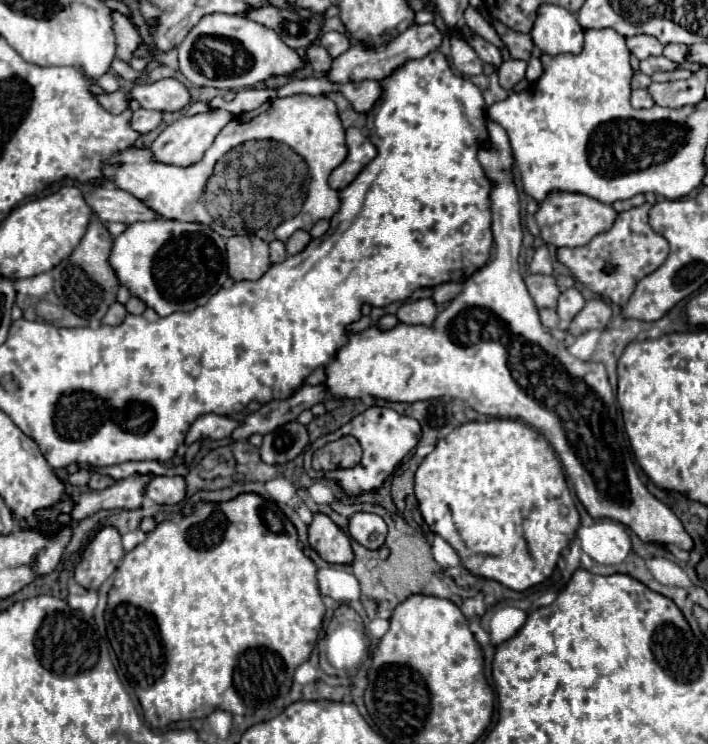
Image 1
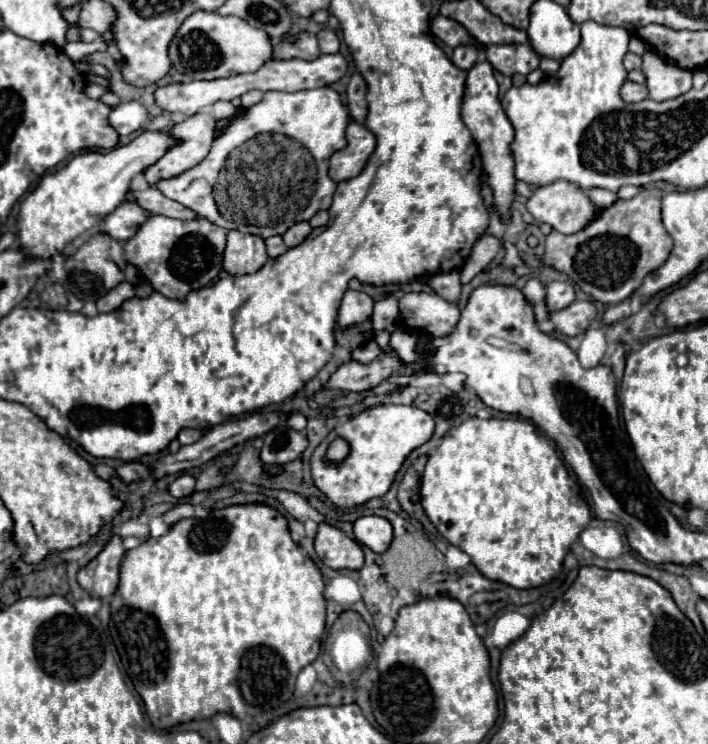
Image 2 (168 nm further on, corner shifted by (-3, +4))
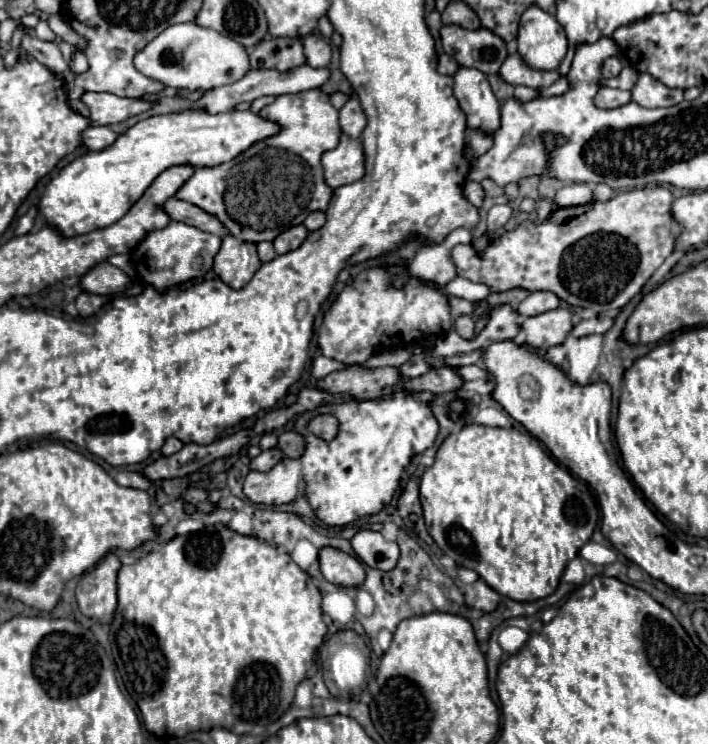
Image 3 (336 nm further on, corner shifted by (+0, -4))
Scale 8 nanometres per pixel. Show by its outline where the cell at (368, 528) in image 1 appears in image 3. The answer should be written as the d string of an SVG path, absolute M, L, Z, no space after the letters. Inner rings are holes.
M359 531L351 539L353 551L357 557L367 563L369 567L391 571L397 565L399 559L399 545L395 541L383 539L379 531Z

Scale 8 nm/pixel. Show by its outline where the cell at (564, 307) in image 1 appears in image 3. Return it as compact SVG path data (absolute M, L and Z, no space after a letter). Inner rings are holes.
M535 291L531 293L527 299L523 299L517 307L517 313L521 317L533 317L533 315L539 315L539 313L545 313L545 311L551 311L551 309L557 309L561 305L559 297L555 297L555 293L549 293L549 291Z

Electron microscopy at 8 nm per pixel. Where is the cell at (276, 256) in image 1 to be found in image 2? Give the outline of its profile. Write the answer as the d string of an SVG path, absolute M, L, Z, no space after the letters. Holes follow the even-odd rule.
M268 237L266 247L268 247L270 257L280 257L282 253L286 253L286 245L284 245L282 237Z

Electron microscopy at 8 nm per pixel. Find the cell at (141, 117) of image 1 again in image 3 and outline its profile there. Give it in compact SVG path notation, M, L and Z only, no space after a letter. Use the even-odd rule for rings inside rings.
M89 127L83 131L81 141L89 151L101 151L109 147L115 141L117 133L113 133L109 127Z

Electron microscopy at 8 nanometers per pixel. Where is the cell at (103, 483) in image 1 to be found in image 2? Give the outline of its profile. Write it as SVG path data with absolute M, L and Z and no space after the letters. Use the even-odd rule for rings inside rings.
M130 461L130 463L122 463L116 469L116 477L122 479L124 483L132 483L138 479L146 479L150 475L150 469L146 465L142 465L140 461Z

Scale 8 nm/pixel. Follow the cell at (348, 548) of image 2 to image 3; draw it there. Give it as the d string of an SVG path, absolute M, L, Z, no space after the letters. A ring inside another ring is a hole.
M331 547L321 549L319 563L321 563L323 577L333 585L357 587L365 581L365 569L361 561L357 561L355 557L339 549L331 549Z

